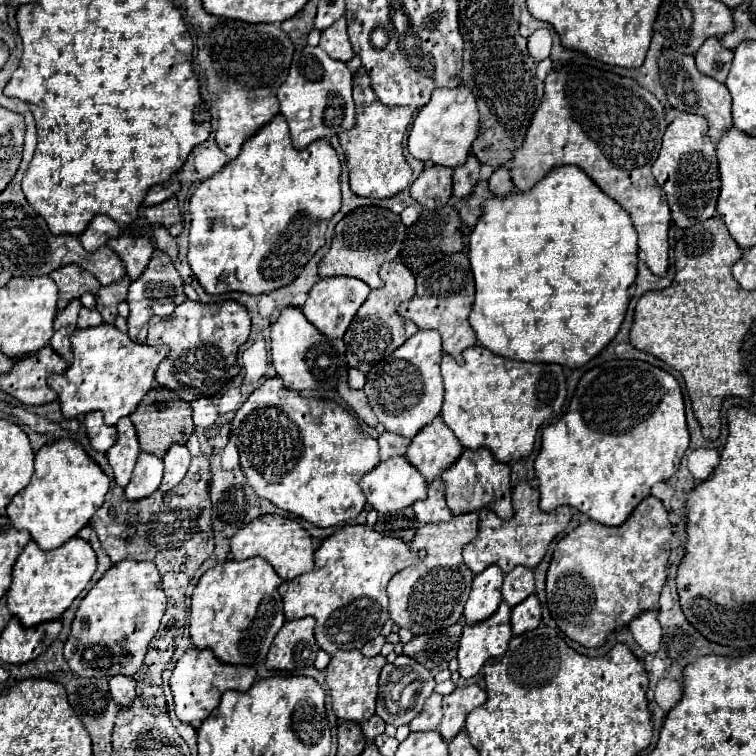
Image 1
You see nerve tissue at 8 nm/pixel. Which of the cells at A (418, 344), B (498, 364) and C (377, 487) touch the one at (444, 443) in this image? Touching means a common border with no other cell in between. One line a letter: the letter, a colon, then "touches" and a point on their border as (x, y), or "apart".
A: touches (425, 425)
B: touches (451, 431)
C: touches (417, 469)

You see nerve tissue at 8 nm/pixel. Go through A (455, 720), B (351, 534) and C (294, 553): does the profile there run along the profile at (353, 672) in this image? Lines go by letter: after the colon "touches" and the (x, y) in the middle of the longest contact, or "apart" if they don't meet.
A: apart
B: touches (345, 650)
C: apart

